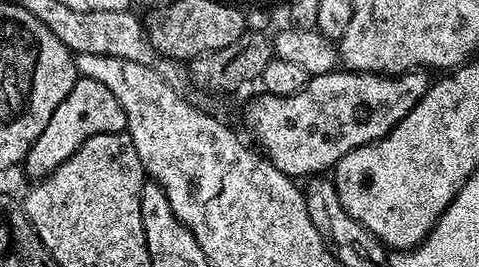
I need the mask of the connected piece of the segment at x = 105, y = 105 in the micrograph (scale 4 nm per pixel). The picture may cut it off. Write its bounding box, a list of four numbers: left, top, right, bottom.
[22,76,126,181]

